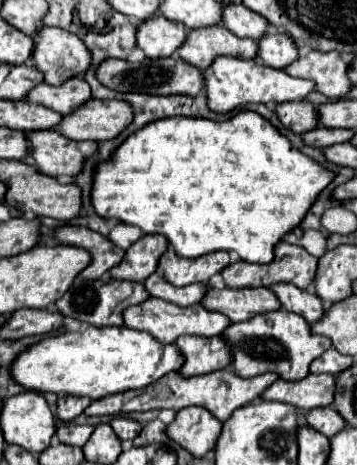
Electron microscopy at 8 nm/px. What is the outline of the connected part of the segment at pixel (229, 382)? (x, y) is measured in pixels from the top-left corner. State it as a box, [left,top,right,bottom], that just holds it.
[85,370,279,422]

